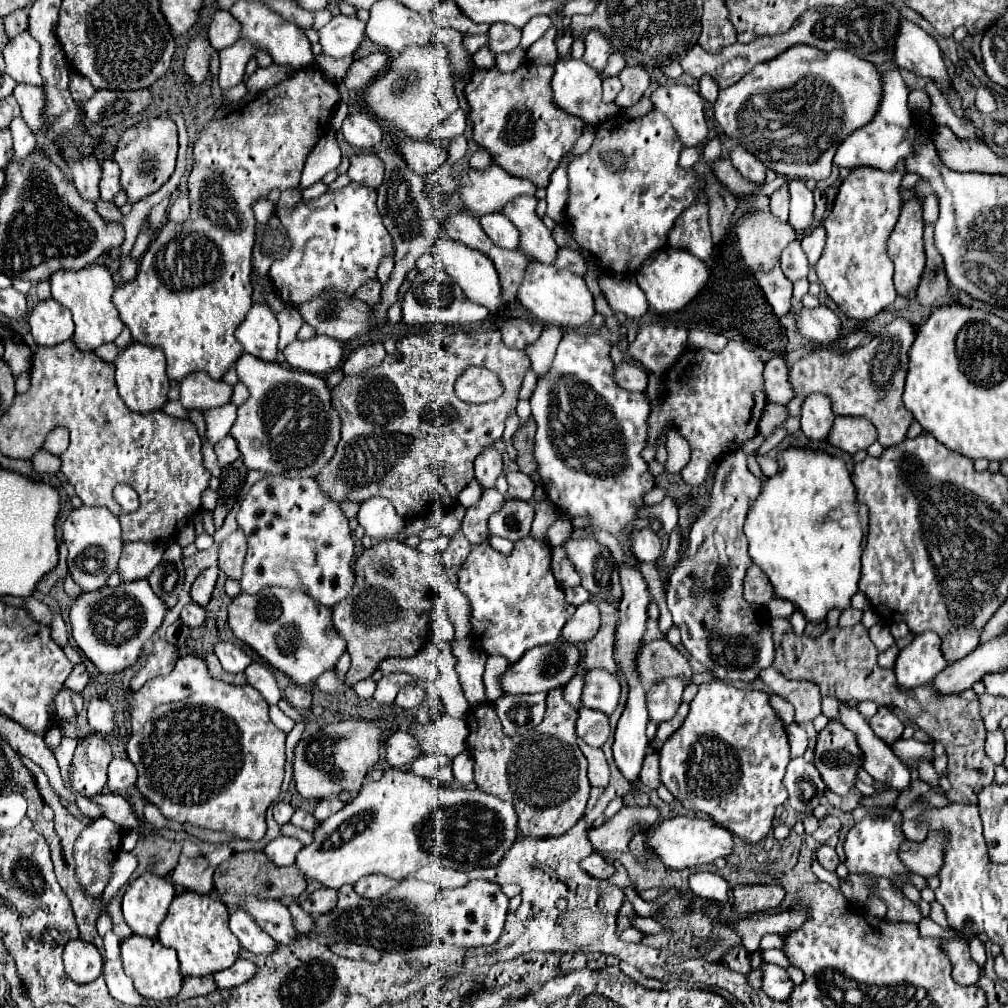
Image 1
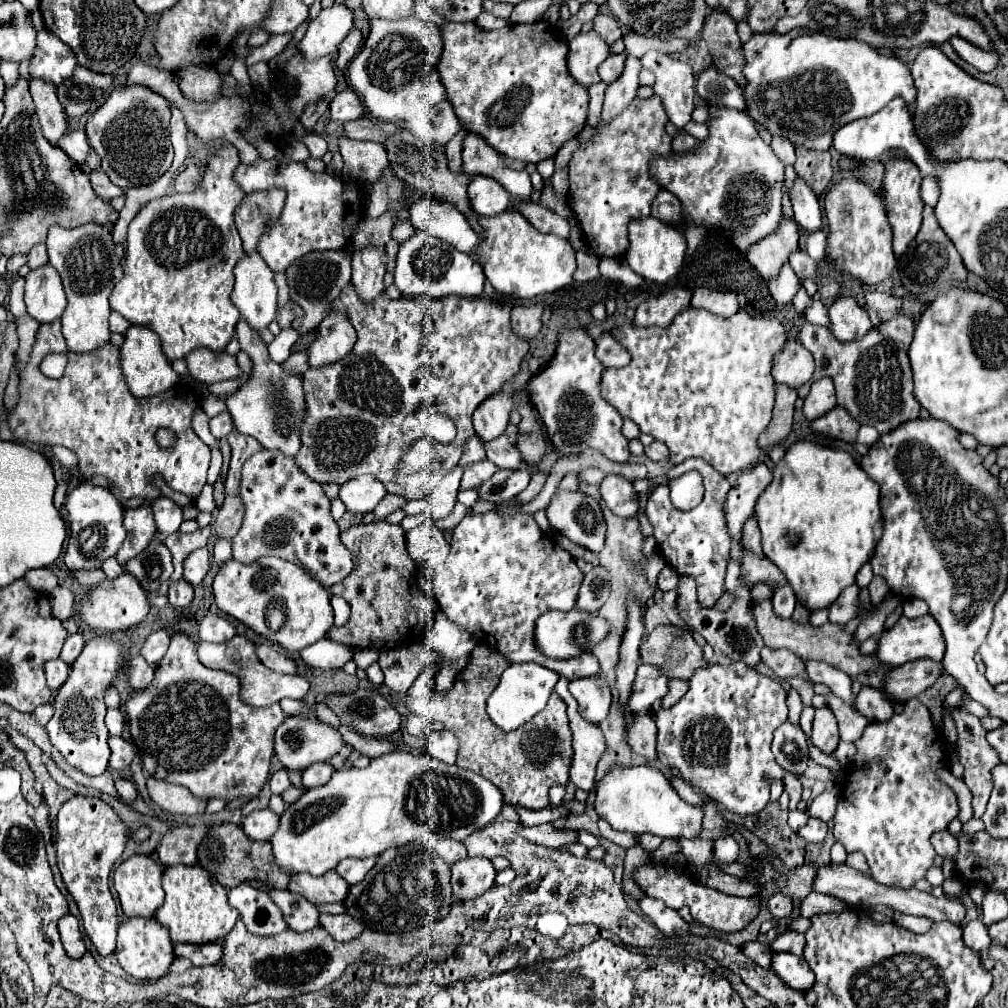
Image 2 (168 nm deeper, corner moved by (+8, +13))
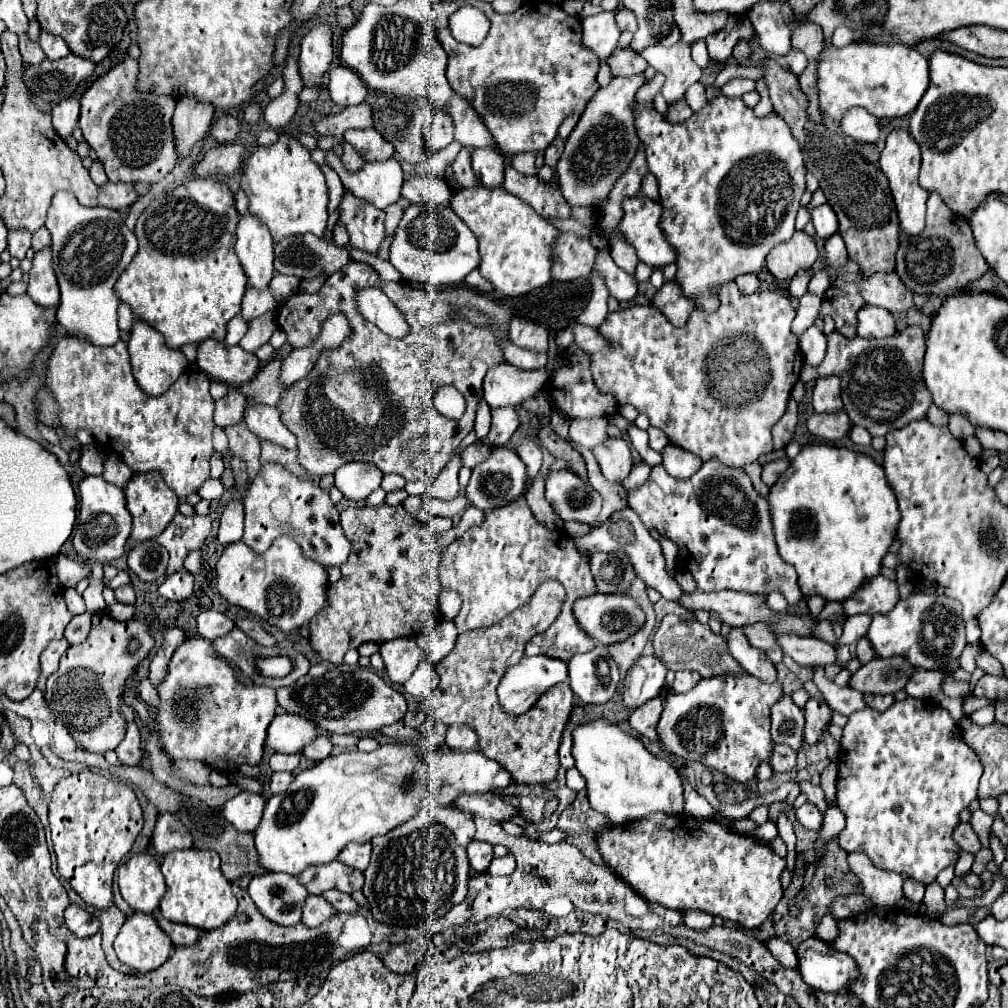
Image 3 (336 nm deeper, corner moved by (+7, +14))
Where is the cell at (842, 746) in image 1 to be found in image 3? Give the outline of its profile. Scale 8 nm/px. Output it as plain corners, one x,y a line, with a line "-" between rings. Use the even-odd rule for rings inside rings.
809,698
803,712
805,712
803,742
805,744
815,744
821,738
823,728
831,722
831,708
825,702
821,702
819,698

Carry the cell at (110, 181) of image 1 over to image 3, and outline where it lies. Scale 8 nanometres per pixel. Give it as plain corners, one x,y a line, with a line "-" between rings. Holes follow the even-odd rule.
75,96
63,98
51,106
51,122
61,138
73,132
73,128
79,122
77,118
79,118
79,100

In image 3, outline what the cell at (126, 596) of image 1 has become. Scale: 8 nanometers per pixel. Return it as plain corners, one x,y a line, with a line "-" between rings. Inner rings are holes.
125,584
125,586
117,588
117,590
115,590
115,596
117,596
117,602
135,604
135,590
133,590
133,584

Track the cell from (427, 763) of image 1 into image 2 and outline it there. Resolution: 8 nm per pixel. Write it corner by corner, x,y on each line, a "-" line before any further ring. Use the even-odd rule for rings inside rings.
440,731
440,733
428,733
426,739
426,749
432,757
436,757
438,761
452,765
456,761
456,739
454,735
450,735
450,731

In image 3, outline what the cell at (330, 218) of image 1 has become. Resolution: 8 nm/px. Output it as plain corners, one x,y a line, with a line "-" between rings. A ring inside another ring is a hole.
281,134
277,144
251,152
241,170
241,188
247,190
249,210
267,222
275,242
279,242
279,238
305,232
323,238
329,220
329,190
325,174
311,160
311,152
301,146
295,136

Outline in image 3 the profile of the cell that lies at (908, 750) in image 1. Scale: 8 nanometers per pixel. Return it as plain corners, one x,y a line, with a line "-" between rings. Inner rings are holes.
907,696
903,702
895,700
893,706
885,712
877,712
873,708
863,708
861,712
855,712
849,716
845,728
843,728
843,736
841,736
841,756
839,756
839,764
837,764
837,806
845,812
847,816
847,826
845,830
839,834
839,844
843,850
847,852
865,852
879,868
885,868
885,870
893,870
897,874
907,874
923,884
931,884
935,882
937,874
947,868
947,866
953,866
959,858
959,846
953,842
953,830
955,826
959,824
959,814
961,810
965,810
973,798
977,798
977,784
979,784
979,778
983,774
983,766
977,758
977,754
961,740
961,730
957,728
953,716
937,706
935,702
931,700
917,700
917,698
911,698

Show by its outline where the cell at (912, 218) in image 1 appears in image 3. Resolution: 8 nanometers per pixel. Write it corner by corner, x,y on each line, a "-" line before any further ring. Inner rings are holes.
897,128
891,130
887,134
885,140
885,148
881,152
881,160
879,160
881,170
887,174
889,178
889,186
895,198
895,206
899,210
899,220
901,220
901,228
911,234
917,236
923,232
925,228
925,204
929,198
929,192
923,190
919,186
919,166
921,166
921,148
919,144
913,140
913,136
905,130
905,128

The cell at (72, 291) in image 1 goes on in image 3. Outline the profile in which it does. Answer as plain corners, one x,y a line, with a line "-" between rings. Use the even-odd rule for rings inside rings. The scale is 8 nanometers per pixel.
59,190
53,196
45,226
53,238
53,266
61,288
57,320
75,336
95,342
97,346
113,346
119,340
119,298
115,294
115,282
137,252
133,230
125,226
117,210
81,206
75,194
67,190

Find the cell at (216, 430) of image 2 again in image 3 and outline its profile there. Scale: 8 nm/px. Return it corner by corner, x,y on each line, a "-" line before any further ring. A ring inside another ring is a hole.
231,388
225,398
215,402
215,424
219,428
239,424
239,420
243,420
245,406
247,406
247,398
239,390

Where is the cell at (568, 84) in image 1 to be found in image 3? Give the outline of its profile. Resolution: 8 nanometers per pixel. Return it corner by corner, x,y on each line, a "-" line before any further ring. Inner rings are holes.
599,12
595,16
583,18
583,44
595,54
599,60
607,60
609,54
617,48
619,40
619,26
615,22
615,12

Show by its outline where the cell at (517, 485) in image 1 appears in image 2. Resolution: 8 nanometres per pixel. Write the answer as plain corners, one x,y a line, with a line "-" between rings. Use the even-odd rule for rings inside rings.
506,435
490,443
490,447
486,447
486,459
490,459
498,469
518,471
522,467
522,455

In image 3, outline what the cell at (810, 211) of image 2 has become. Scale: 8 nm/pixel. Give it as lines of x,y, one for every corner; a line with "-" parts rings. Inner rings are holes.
825,202
821,204
819,208
815,208
811,212
811,218
815,222
815,230
817,230
817,236
827,240
829,236
833,236
837,230
839,230
839,224
837,224
837,216
833,214
833,208

